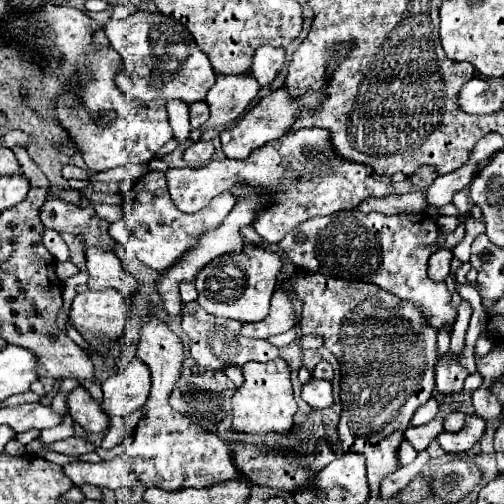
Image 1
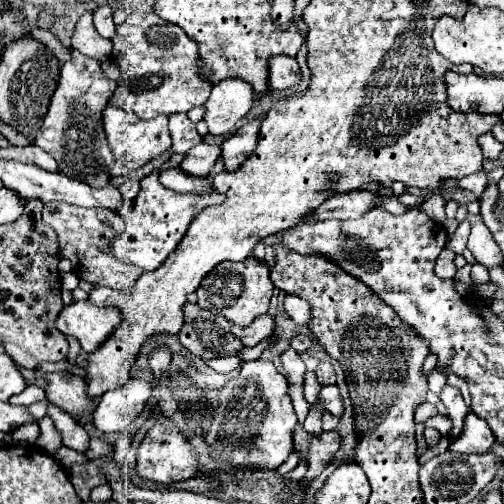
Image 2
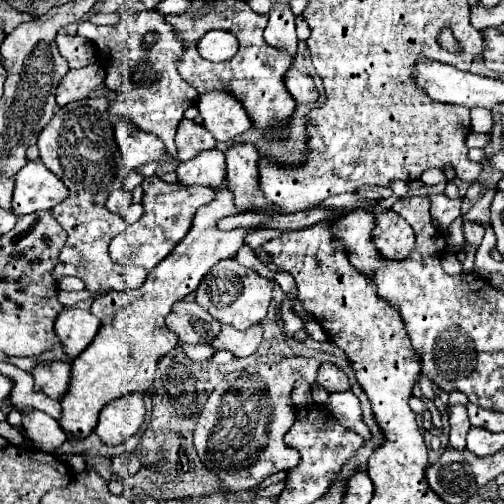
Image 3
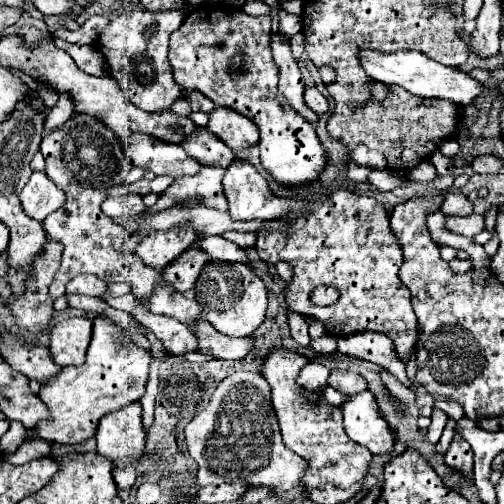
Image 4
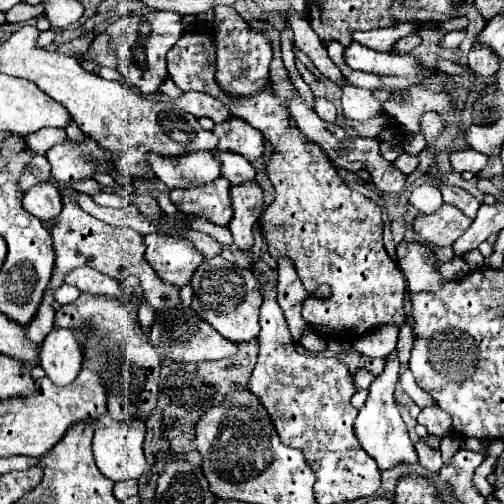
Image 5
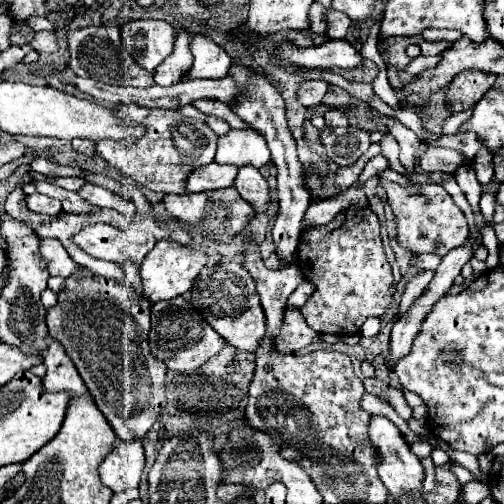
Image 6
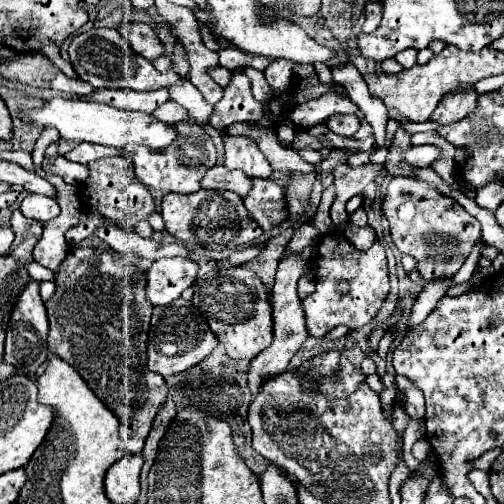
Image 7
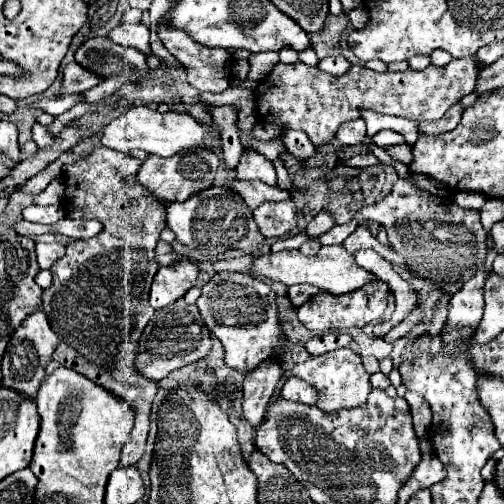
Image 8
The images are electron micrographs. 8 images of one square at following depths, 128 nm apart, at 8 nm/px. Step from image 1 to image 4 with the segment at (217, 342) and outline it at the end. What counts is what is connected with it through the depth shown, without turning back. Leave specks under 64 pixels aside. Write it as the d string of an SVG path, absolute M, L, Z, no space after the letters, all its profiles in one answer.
M74 114L68 124L64 124L64 128L50 132L42 138L40 152L46 160L46 176L66 192L64 206L44 220L44 230L48 238L64 246L60 268L54 274L54 282L50 284L50 298L56 300L64 296L68 280L80 272L86 272L96 274L106 282L132 284L132 292L138 298L148 300L154 314L178 318L186 326L190 326L192 320L200 318L202 306L196 300L186 300L180 292L164 282L160 272L148 268L136 254L128 252L124 244L130 238L130 232L112 222L100 210L100 204L106 200L106 190L110 186L124 184L126 174L132 168L132 160L124 156L124 146L120 148L116 136L104 124L100 124L100 120L86 114Z

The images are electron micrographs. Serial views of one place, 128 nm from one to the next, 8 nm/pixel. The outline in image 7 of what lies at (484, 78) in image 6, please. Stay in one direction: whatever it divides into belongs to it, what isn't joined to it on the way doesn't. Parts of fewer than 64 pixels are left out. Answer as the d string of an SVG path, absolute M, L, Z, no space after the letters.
M474 90L452 92L452 96L446 96L440 102L440 108L436 108L436 112L432 112L430 120L436 124L442 124L442 126L460 122L468 112L472 112L472 108L476 106L476 98L478 98L478 94Z

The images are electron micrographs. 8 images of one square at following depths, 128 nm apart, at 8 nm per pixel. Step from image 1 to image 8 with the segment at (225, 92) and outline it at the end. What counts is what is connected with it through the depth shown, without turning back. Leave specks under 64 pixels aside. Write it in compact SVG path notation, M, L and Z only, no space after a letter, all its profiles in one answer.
M246 150L236 168L238 180L262 180L270 186L276 186L276 170L268 158L254 150Z

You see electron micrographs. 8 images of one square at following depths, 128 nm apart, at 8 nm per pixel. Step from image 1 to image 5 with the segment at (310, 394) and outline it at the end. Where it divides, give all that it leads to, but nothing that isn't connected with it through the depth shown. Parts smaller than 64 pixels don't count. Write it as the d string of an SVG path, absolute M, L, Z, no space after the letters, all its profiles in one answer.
M394 350L388 358L386 358L386 366L382 370L380 376L376 376L376 380L370 386L370 394L366 404L362 406L358 418L356 418L356 436L362 444L362 448L376 460L380 470L390 470L398 464L418 464L418 454L414 450L412 440L408 438L404 420L394 404L394 388L398 382L398 372L400 372L400 360L398 360L398 350Z

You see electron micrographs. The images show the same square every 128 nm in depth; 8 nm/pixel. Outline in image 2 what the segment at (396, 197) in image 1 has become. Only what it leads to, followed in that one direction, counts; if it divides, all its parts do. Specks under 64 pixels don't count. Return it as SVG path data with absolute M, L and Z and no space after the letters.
M348 192L348 196L334 196L332 200L326 200L320 208L316 208L316 212L312 212L312 216L304 216L304 222L318 222L318 220L328 220L328 218L340 218L340 220L348 220L348 218L356 218L366 214L370 208L376 208L376 200L380 198L380 194L374 192Z

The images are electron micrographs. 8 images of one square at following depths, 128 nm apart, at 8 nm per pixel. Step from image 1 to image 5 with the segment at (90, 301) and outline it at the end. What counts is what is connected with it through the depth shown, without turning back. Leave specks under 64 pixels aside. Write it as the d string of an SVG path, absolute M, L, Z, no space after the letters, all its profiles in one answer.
M52 330L42 348L40 348L40 366L46 370L46 376L56 384L56 386L66 386L72 384L78 376L78 372L82 370L82 352L80 352L80 344L76 344L74 340L74 332L72 330Z

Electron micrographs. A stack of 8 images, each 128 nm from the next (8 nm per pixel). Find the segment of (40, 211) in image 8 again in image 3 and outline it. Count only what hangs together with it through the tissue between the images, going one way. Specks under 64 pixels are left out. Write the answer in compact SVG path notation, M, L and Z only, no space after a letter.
M28 162L16 174L16 192L12 200L12 210L18 216L52 210L68 196L68 188L56 178L42 162Z

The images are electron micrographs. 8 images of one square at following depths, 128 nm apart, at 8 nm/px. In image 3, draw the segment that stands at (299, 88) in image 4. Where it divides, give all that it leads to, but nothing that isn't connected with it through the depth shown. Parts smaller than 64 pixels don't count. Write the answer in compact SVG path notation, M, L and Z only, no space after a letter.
M272 4L270 22L264 30L264 38L276 50L284 50L292 60L296 58L298 38L294 30L294 14L290 12L288 4Z

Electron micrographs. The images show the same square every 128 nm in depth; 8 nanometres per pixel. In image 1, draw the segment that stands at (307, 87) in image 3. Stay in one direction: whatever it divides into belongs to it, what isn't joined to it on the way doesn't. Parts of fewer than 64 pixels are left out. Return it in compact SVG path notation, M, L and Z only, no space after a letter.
M272 46L258 48L252 64L252 76L258 80L258 84L268 86L282 70L284 60L286 60L286 54L282 48L272 48Z

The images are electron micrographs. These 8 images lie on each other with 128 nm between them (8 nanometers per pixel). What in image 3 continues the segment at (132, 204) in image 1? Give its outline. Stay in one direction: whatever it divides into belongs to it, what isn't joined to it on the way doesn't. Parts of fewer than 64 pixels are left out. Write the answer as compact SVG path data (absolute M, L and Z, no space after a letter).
M150 176L142 182L144 188L144 216L130 224L126 232L118 234L110 242L110 256L118 264L130 264L130 266L142 266L146 270L160 264L174 248L176 244L188 234L192 226L192 218L196 210L202 204L208 204L214 196L214 188L206 186L184 186L184 184L166 184L158 176Z

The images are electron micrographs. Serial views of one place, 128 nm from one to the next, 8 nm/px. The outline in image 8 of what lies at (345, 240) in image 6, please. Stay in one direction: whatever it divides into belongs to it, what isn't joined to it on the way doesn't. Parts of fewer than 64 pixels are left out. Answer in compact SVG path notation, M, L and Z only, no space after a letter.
M380 280L380 284L366 284L364 288L358 288L356 292L342 294L338 298L328 294L328 292L318 292L316 296L312 296L306 304L302 304L298 308L298 318L312 332L316 332L316 330L318 332L330 332L336 328L352 328L352 326L364 328L372 320L378 320L384 316L388 294L390 294L388 284L382 280Z

